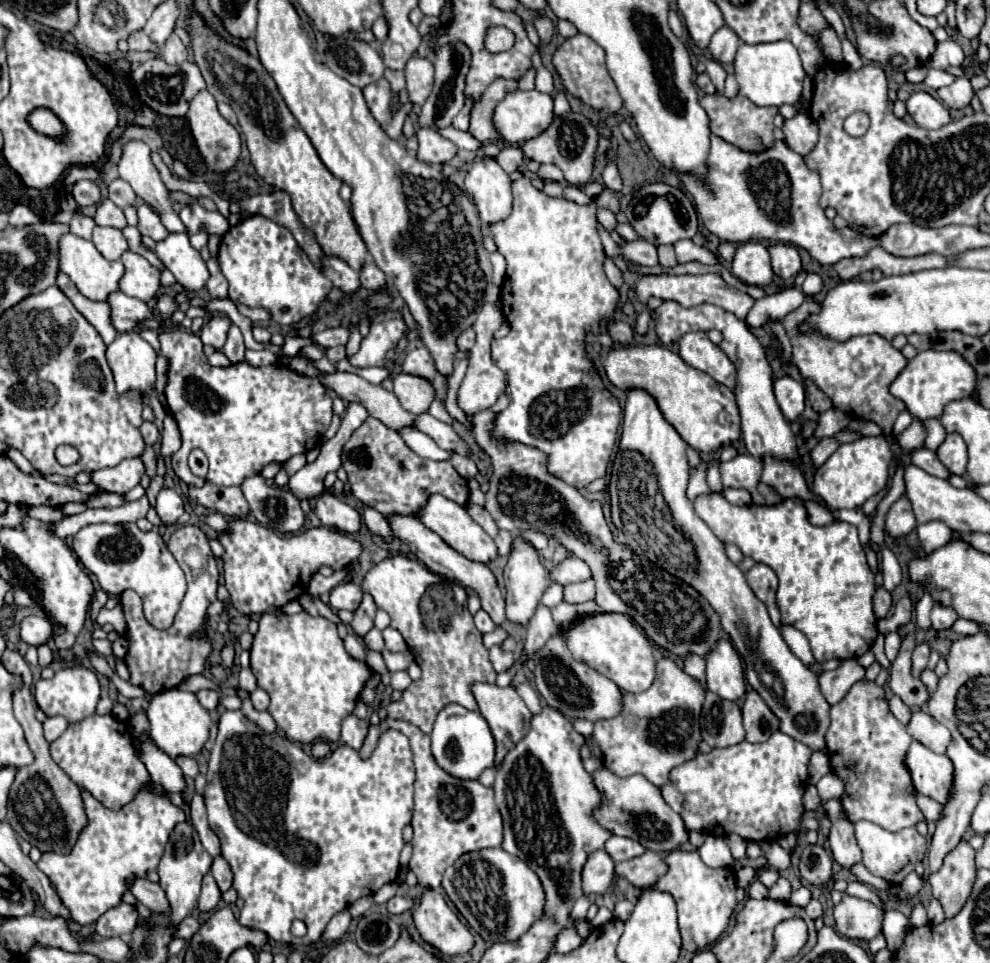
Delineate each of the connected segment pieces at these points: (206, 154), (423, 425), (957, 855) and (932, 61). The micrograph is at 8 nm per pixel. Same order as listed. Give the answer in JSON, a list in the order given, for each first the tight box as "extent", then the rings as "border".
[{"extent":[186,90,240,174],"border":[[[202,90],[202,92],[198,92],[192,98],[190,110],[188,110],[186,118],[188,118],[190,130],[192,130],[196,148],[200,152],[200,156],[204,158],[206,168],[212,170],[214,174],[226,174],[226,172],[230,172],[236,166],[238,158],[240,158],[240,134],[238,134],[238,130],[230,122],[226,122],[220,116],[220,112],[216,108],[216,100],[214,100],[214,96],[208,90]]]},{"extent":[416,412,470,456],"border":[[[424,412],[416,418],[416,428],[422,430],[424,434],[428,434],[440,448],[444,448],[448,452],[458,452],[462,456],[470,456],[470,446],[454,432],[454,428],[432,418],[428,412]]]},{"extent":[930,840,974,918],"border":[[[960,840],[960,844],[946,854],[942,868],[930,874],[932,896],[942,904],[946,918],[956,916],[956,912],[960,912],[960,908],[966,904],[974,880],[974,850],[966,840]]]},{"extent":[926,39,965,70],"border":[[[952,39],[938,42],[934,53],[926,62],[926,68],[945,70],[951,66],[961,66],[965,60],[962,48]]]}]

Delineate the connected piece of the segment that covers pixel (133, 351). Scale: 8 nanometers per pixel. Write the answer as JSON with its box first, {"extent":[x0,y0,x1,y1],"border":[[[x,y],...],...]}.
{"extent":[106,332,156,396],"border":[[[138,332],[119,334],[106,350],[108,364],[114,372],[116,390],[140,390],[144,396],[152,390],[156,382],[156,352]]]}

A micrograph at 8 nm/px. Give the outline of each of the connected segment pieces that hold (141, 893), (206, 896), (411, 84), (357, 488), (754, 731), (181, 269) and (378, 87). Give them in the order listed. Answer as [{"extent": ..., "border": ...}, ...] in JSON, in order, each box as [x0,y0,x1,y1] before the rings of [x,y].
[{"extent":[130,878,168,914],"border":[[[134,878],[130,882],[130,892],[136,896],[138,902],[142,902],[152,912],[162,912],[162,914],[168,912],[168,900],[164,896],[164,890],[158,884],[146,878]]]},{"extent":[198,874,222,912],"border":[[[206,874],[202,878],[202,892],[200,892],[200,900],[198,900],[200,912],[212,912],[218,906],[220,896],[222,894],[220,894],[220,890],[216,886],[216,880],[210,874]]]},{"extent":[404,58,434,106],"border":[[[410,58],[404,72],[406,72],[406,88],[410,102],[422,106],[432,92],[434,64],[426,58]]]},{"extent":[340,416,468,516],"border":[[[368,416],[364,424],[354,430],[350,440],[344,444],[340,458],[356,500],[372,506],[382,516],[418,516],[432,494],[442,494],[462,508],[468,504],[468,480],[462,478],[452,464],[420,458],[406,446],[398,432],[384,428],[384,424],[372,416]]]},{"extent":[742,690,778,742],"border":[[[748,690],[744,696],[742,716],[748,742],[766,742],[778,730],[776,716],[754,690]]]},{"extent":[154,234,210,292],"border":[[[170,234],[156,244],[154,252],[184,290],[198,292],[206,286],[210,272],[200,252],[190,246],[188,234]]]},{"extent":[364,78,392,126],"border":[[[380,78],[376,84],[364,88],[366,104],[380,126],[388,126],[392,120],[392,88],[386,78]]]}]

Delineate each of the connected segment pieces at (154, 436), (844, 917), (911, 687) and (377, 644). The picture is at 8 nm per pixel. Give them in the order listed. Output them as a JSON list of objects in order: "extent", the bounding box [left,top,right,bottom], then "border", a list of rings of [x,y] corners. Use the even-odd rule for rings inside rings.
[{"extent":[142,422,158,446],"border":[[[144,422],[142,424],[142,436],[144,436],[144,442],[148,446],[154,446],[158,440],[158,428],[152,422]]]},{"extent":[834,894,884,940],"border":[[[848,894],[842,896],[840,904],[834,906],[834,920],[838,934],[852,940],[872,940],[882,932],[882,916],[884,912],[874,904],[852,898]]]},{"extent":[888,632,928,706],"border":[[[910,632],[902,646],[900,646],[900,652],[898,652],[898,658],[892,662],[892,668],[890,668],[890,678],[888,678],[888,684],[892,688],[892,692],[896,696],[902,698],[904,704],[908,706],[922,706],[926,700],[928,700],[928,690],[926,686],[914,678],[910,674],[910,668],[912,668],[912,650],[916,646],[916,634]]]},{"extent":[364,628,384,652],"border":[[[372,628],[366,636],[364,636],[364,644],[368,650],[376,650],[376,652],[382,652],[384,650],[384,638],[382,638],[382,632],[378,628]]]}]

